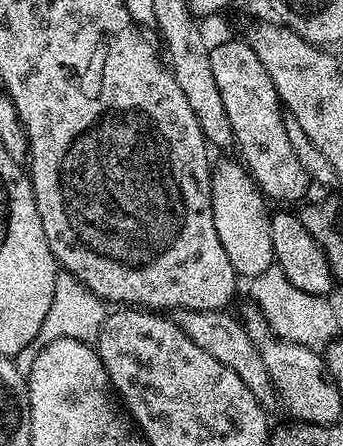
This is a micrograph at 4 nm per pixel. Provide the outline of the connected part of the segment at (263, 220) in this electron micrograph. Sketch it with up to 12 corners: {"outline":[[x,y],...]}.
{"outline":[[240,160],[211,169],[219,243],[242,278],[275,262],[271,209]]}

